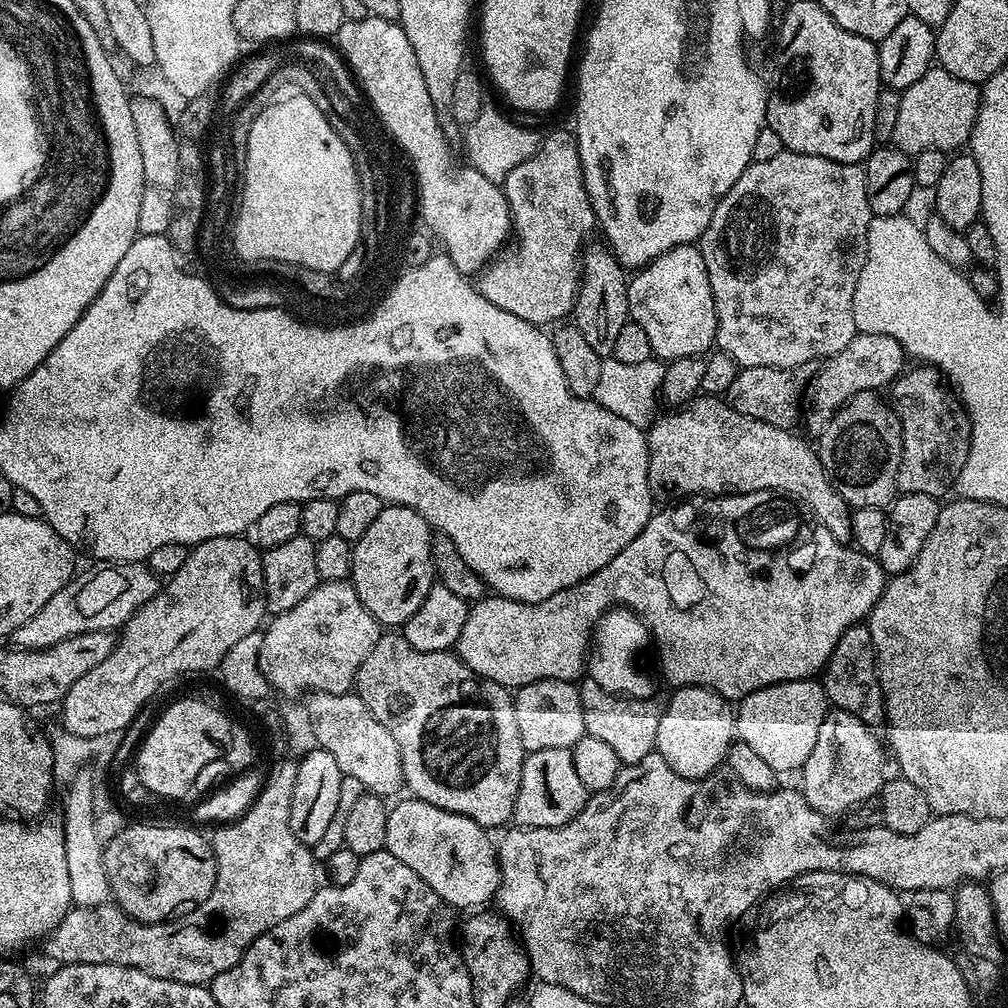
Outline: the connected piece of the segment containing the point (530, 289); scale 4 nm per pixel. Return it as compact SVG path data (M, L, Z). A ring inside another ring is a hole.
M571 131L545 135L539 150L506 174L502 187L512 212L514 242L479 273L480 293L486 302L494 302L494 306L518 314L526 322L555 325L576 305L582 253L589 243L588 235L598 228L575 135Z

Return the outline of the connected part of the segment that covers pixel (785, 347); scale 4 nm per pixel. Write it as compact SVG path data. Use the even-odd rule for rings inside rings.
M787 150L779 152L767 162L753 160L746 170L742 170L742 178L738 178L738 182L734 182L734 186L730 186L730 190L720 199L714 210L714 218L710 218L710 226L706 226L698 241L700 253L706 262L706 274L710 278L710 290L714 294L715 347L725 352L740 368L750 366L793 368L823 361L838 354L838 350L846 350L846 346L850 346L850 342L858 335L854 322L854 290L866 266L868 227L872 218L866 194L866 171L860 164L843 164L830 158L818 158L814 154Z

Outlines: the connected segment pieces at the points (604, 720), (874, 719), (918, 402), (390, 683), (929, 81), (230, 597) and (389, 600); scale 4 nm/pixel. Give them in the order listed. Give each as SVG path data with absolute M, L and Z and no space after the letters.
M591 678L585 679L579 685L579 689L585 733L609 743L623 765L637 764L655 751L658 722L662 722L662 714L666 707L663 695L660 697L659 694L653 694L645 700L614 696L611 692L602 690L602 686L598 686L598 682Z
M861 622L850 626L842 634L842 638L838 638L838 646L834 646L824 666L822 687L825 697L831 703L833 700L836 703L833 705L839 711L854 714L869 726L885 723L884 695L880 689L880 675L876 672L876 651L867 623Z
M931 366L916 367L920 368L909 367L901 372L890 385L890 403L902 426L902 458L896 475L896 490L900 494L930 494L944 498L949 495L948 491L953 491L962 466L966 466L972 441L972 423L963 404L954 399L950 385L944 379L944 373L939 368Z
M384 634L356 671L354 692L362 698L370 714L394 734L402 758L404 788L412 791L409 793L415 799L462 814L489 830L495 830L499 824L507 825L512 820L526 753L522 738L518 738L514 696L509 689L476 676L451 651L414 650L403 635Z
M933 66L914 86L900 92L902 107L898 110L898 122L894 126L891 143L898 150L915 154L922 150L942 150L951 153L969 143L972 127L978 118L982 92L977 85L962 78L954 78L946 69Z
M243 535L223 536L195 545L189 551L186 562L182 562L182 570L175 572L156 593L156 597L143 604L124 623L110 658L106 658L106 662L98 662L94 670L82 674L82 678L78 678L74 686L70 686L58 708L64 719L63 731L82 738L94 738L111 732L123 733L145 707L144 703L167 680L172 680L175 676L188 676L191 672L219 669L226 658L226 650L230 650L234 642L242 642L246 634L257 631L265 623L266 605L262 599L263 594L262 556L251 539Z
M389 504L374 518L374 523L352 544L352 574L350 583L355 588L362 606L370 610L370 614L382 626L396 624L403 626L407 620L422 606L426 594L434 583L432 569L432 542L434 529L432 525L414 510L401 504Z

